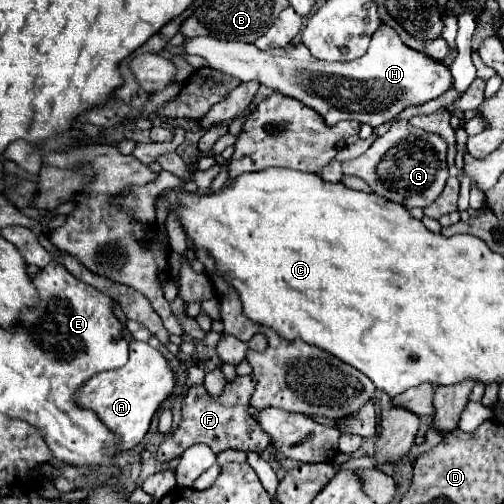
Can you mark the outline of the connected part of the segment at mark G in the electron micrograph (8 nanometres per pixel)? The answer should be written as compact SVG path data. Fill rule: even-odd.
M396 121L386 135L378 137L370 149L358 159L342 163L344 175L356 175L364 179L374 193L386 197L388 201L400 203L406 209L428 207L442 193L448 179L446 165L448 143L434 133L412 127L408 121Z

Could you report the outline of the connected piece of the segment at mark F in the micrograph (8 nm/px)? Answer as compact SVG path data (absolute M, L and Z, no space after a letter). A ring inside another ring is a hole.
M254 375L236 377L234 381L226 383L224 391L218 397L208 395L204 385L194 385L188 389L184 401L182 401L182 421L176 431L168 433L160 447L158 447L158 461L168 463L176 457L180 457L188 447L196 443L208 445L214 453L222 453L226 449L240 449L244 453L262 453L270 445L270 435L258 425L258 421L248 413L250 397L256 387Z

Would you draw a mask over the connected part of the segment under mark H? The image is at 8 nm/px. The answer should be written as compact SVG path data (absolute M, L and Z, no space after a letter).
M380 25L374 31L368 51L356 61L326 63L316 59L302 43L260 51L250 43L222 41L214 37L186 39L184 51L204 57L208 65L220 73L240 81L258 81L302 101L322 115L328 125L336 125L342 119L356 119L358 123L378 127L394 119L402 109L436 99L452 87L452 73L444 63L406 47L398 33L388 25Z

